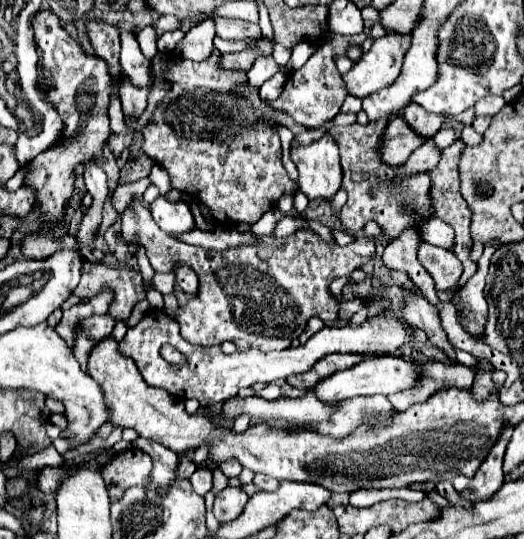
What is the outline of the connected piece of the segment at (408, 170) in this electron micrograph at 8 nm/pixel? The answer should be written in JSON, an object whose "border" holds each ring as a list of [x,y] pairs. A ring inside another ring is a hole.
{"border":[[[428,140],[424,146],[412,152],[412,156],[408,158],[408,164],[402,166],[400,174],[416,174],[420,170],[434,170],[436,164],[440,162],[440,156],[442,156],[442,150],[434,144],[434,140]]]}

